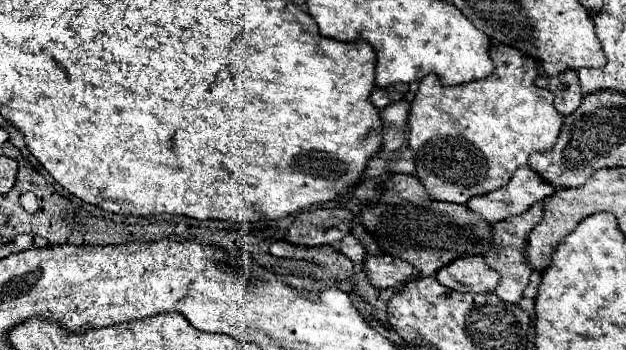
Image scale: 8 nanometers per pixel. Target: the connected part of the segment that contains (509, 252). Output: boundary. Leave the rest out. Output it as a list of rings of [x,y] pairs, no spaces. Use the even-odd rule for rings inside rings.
[[[536,202],[536,206],[530,206],[524,214],[506,218],[504,222],[496,222],[492,226],[492,242],[490,242],[488,250],[484,252],[484,260],[492,270],[496,270],[500,274],[500,284],[496,286],[494,294],[498,298],[502,298],[504,302],[510,302],[510,304],[520,302],[524,296],[524,290],[530,282],[532,266],[526,260],[526,244],[528,244],[528,234],[542,220],[542,216],[544,216],[542,212],[544,212],[544,202]]]

